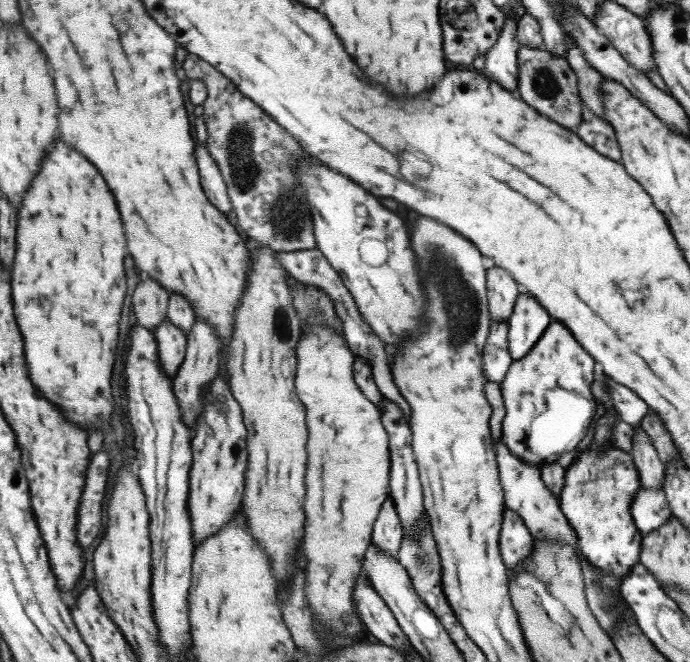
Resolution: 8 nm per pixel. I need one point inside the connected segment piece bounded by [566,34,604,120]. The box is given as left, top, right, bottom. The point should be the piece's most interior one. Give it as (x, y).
(588, 80)

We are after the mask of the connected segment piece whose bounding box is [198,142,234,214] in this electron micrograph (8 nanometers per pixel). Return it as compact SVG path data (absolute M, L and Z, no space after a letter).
M207 142L199 144L199 175L202 177L202 185L206 191L206 195L210 197L219 210L225 214L229 210L234 210L226 180L222 174L222 170L215 162L215 157L211 155Z

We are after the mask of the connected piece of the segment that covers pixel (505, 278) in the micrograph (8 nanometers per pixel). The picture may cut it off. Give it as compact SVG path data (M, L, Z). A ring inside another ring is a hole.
M490 264L487 285L492 322L509 320L522 293L519 283L508 270Z

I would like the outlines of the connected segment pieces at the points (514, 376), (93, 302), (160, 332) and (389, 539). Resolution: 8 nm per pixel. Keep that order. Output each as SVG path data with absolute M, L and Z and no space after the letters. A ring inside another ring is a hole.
M553 319L547 327L546 334L533 347L530 354L513 362L500 387L506 410L501 436L511 452L525 459L527 463L543 468L545 463L555 462L561 458L561 454L576 448L577 442L585 436L591 418L595 416L595 400L591 389L593 359L590 353L583 350L567 325Z
M57 140L50 148L51 156L47 156L42 171L31 183L31 192L24 193L27 198L23 199L23 206L18 210L17 250L11 282L14 311L15 316L19 316L18 323L27 340L30 378L39 384L47 398L55 400L67 410L71 420L87 428L89 424L97 422L109 424L115 408L111 378L121 336L121 310L127 298L125 258L130 249L117 200L99 168L63 140ZM49 222L57 222L61 234L67 232L65 236L57 238L67 240L47 240Z
M167 317L157 327L155 337L159 343L159 357L161 357L163 369L167 375L174 378L186 359L187 332Z
M390 497L387 502L383 503L382 512L375 523L373 542L375 545L379 545L383 551L395 555L399 559L404 535L405 529L401 525L399 511L395 507L393 497Z

